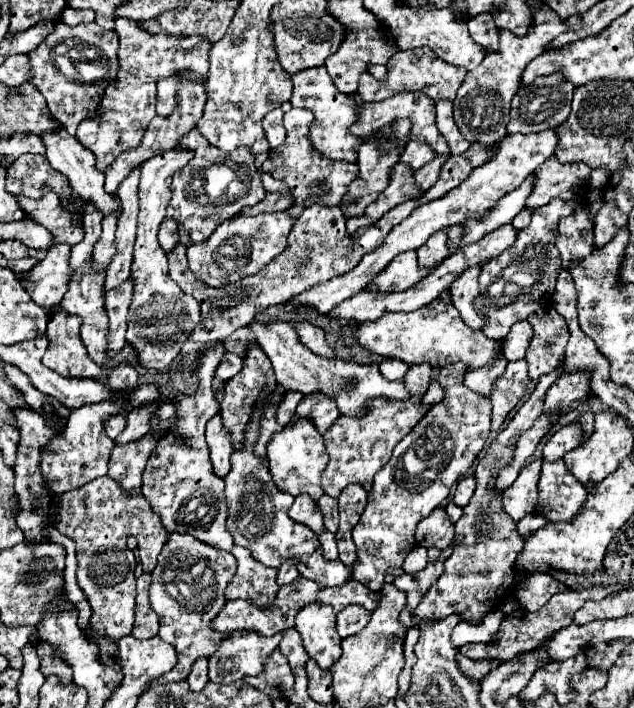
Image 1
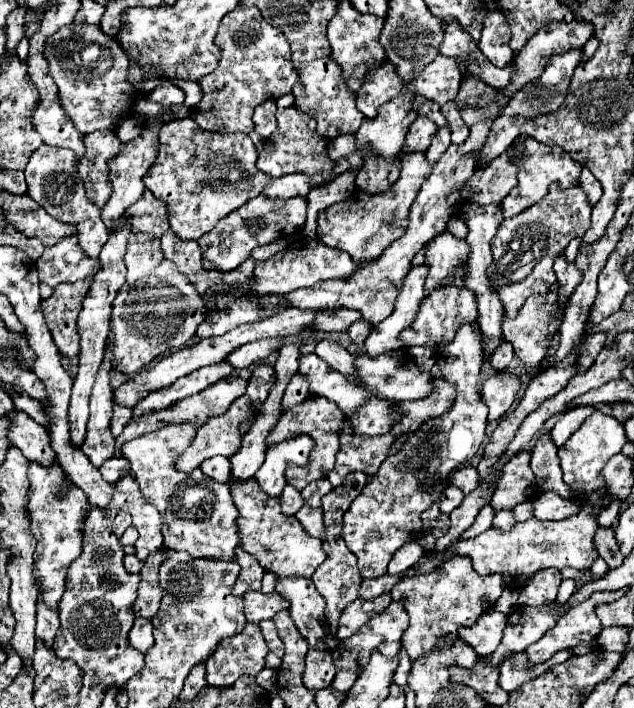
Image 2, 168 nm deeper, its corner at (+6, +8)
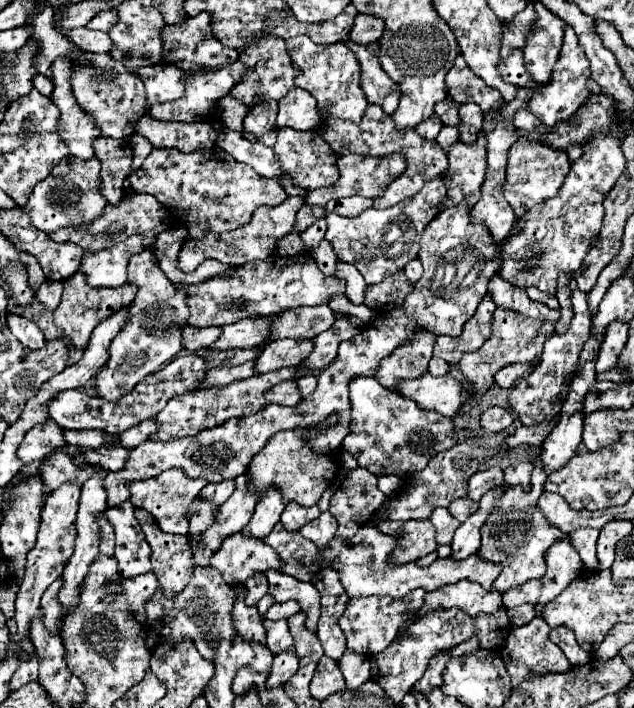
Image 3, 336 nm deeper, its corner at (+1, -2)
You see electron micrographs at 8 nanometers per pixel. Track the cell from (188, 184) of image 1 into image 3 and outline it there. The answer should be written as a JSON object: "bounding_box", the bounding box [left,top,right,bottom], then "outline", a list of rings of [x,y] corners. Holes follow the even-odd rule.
{"bounding_box":[128,147,288,239],"outline":[[[156,147],[128,181],[136,193],[152,193],[170,211],[174,223],[186,229],[188,239],[230,231],[246,223],[256,207],[278,205],[288,197],[278,181],[260,177],[250,165],[236,161],[220,147],[196,149],[192,153]]]}

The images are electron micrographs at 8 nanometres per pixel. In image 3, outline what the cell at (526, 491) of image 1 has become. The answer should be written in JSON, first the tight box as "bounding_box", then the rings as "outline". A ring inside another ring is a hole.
{"bounding_box":[504,461,534,491],"outline":[[[522,461],[518,465],[510,465],[504,469],[504,481],[508,487],[522,487],[524,491],[530,489],[530,475],[534,465],[530,461]]]}

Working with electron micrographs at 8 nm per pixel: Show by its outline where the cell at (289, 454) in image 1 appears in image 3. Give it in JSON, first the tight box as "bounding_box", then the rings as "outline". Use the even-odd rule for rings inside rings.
{"bounding_box":[244,487,284,539],"outline":[[[268,487],[262,495],[262,499],[256,503],[256,511],[250,519],[250,523],[244,527],[246,535],[254,535],[258,539],[266,537],[274,525],[280,521],[280,515],[284,511],[282,493],[278,487]]]}

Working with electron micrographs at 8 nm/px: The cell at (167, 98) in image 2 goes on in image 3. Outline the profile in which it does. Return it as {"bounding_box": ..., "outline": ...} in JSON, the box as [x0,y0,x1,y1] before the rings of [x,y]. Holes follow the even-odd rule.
{"bounding_box":[150,61,242,121],"outline":[[[236,61],[216,73],[200,75],[200,79],[190,79],[186,83],[186,93],[182,99],[170,103],[156,103],[150,107],[150,115],[162,121],[202,121],[210,119],[214,103],[230,93],[230,87],[242,79],[242,65]]]}

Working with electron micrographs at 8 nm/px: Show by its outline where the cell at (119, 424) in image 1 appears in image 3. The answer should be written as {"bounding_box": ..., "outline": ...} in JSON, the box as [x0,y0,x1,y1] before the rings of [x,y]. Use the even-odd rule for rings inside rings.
{"bounding_box":[118,419,154,449],"outline":[[[148,419],[148,421],[144,421],[144,423],[138,423],[138,425],[122,431],[122,433],[118,435],[118,441],[120,441],[122,447],[134,449],[134,447],[138,447],[138,443],[144,443],[144,441],[152,435],[152,431],[154,431],[154,421]]]}

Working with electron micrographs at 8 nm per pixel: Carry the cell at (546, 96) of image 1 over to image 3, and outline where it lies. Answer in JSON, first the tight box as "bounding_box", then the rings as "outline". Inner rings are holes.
{"bounding_box":[528,27,590,127],"outline":[[[566,27],[564,31],[564,43],[558,55],[558,61],[554,65],[552,77],[548,83],[540,85],[538,91],[530,97],[528,103],[528,111],[534,113],[546,127],[552,127],[556,121],[570,117],[590,95],[588,87],[586,87],[586,79],[590,77],[590,63],[586,63],[586,55],[582,51],[582,47],[578,47],[578,37],[574,35],[572,27]]]}

